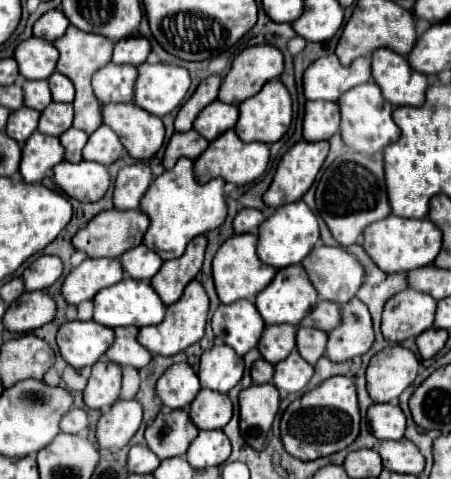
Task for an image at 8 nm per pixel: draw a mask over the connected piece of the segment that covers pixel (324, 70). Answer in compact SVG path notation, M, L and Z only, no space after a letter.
M336 54L314 60L302 76L304 96L308 100L336 102L346 90L360 86L372 78L370 58L356 58L350 66L342 66Z

